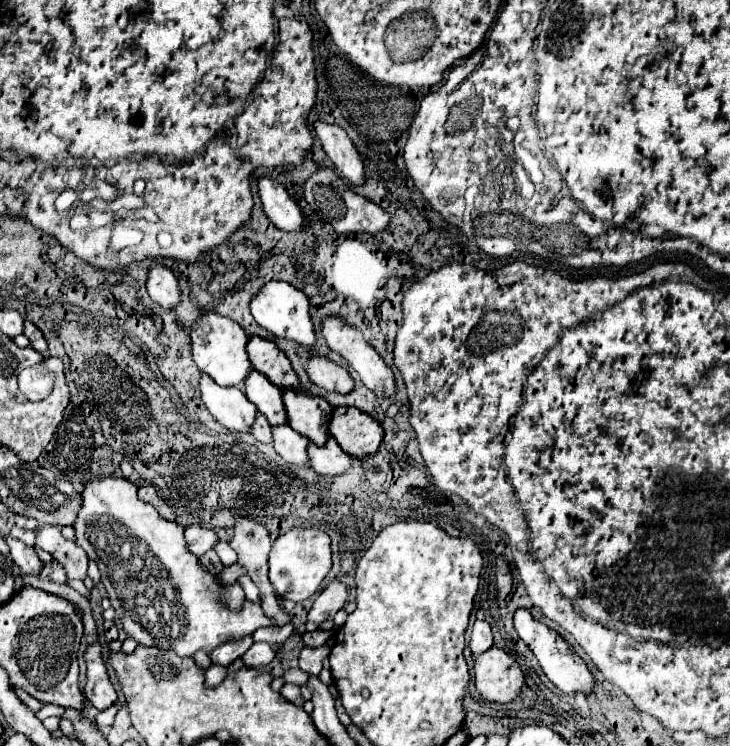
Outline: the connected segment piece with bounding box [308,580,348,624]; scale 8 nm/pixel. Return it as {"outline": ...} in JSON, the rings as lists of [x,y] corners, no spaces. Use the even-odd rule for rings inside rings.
{"outline":[[[338,580],[330,582],[322,594],[316,598],[312,610],[308,612],[308,620],[310,622],[316,622],[316,624],[322,624],[324,620],[332,620],[334,614],[346,604],[346,586]]]}

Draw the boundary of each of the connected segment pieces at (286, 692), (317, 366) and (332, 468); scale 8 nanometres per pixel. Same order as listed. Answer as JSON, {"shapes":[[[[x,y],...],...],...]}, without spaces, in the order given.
{"shapes":[[[[284,684],[282,686],[282,690],[280,690],[280,694],[288,700],[288,702],[292,702],[292,704],[296,704],[296,706],[302,706],[302,694],[300,694],[300,688],[296,686],[296,684]]],[[[312,356],[310,362],[306,364],[306,372],[310,376],[310,380],[328,390],[328,392],[338,392],[338,394],[348,394],[354,390],[354,380],[352,376],[336,366],[334,362],[326,360],[326,358],[320,358],[320,356]]],[[[332,436],[328,438],[328,444],[324,448],[314,446],[312,442],[308,444],[308,452],[310,452],[310,460],[312,460],[312,468],[320,474],[320,476],[340,476],[346,474],[352,468],[352,456],[348,456],[338,444],[336,440],[332,440]]]]}

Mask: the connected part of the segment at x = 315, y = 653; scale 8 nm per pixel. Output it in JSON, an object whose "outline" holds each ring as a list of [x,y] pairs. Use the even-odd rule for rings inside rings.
{"outline":[[[332,642],[324,644],[324,646],[318,646],[318,648],[304,646],[302,652],[300,652],[300,670],[318,676],[320,670],[322,670],[322,662],[330,654],[330,646],[332,646]]]}

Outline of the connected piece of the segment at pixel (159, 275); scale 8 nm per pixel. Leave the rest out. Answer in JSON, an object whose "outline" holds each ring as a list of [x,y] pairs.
{"outline":[[[164,266],[150,268],[146,288],[148,288],[150,298],[156,304],[160,304],[162,308],[172,310],[172,308],[176,308],[180,304],[182,292],[178,288],[178,278],[168,268],[164,268]]]}

